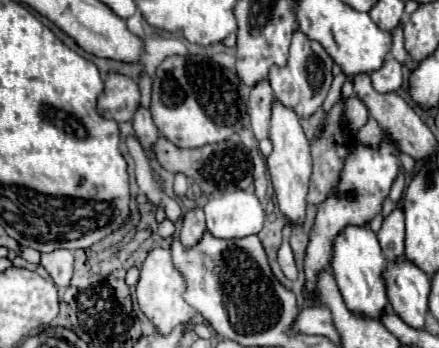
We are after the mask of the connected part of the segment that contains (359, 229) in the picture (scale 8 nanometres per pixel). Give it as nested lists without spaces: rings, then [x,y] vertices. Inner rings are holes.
[[[348,226],[334,240],[332,256],[332,274],[336,278],[338,290],[354,314],[364,318],[380,320],[388,310],[388,292],[382,274],[386,270],[386,260],[382,256],[376,234],[368,226]]]

